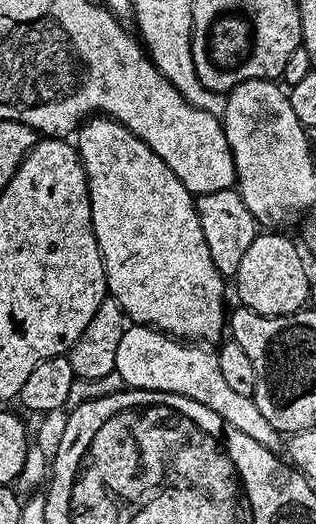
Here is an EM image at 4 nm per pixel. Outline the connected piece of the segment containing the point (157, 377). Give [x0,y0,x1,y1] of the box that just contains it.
[114,325,284,453]

